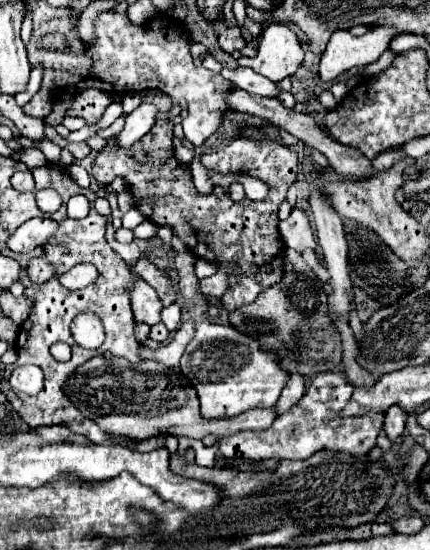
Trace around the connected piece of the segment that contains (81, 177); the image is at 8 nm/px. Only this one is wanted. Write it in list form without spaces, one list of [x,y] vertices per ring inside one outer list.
[[[74,163],[70,166],[70,176],[81,187],[88,188],[90,186],[90,175],[85,168]]]

